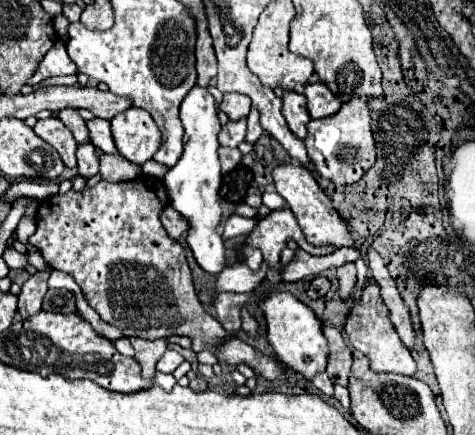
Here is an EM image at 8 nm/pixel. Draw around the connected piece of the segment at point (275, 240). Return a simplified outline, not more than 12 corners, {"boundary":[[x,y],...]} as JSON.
{"boundary":[[289,207],[271,211],[249,233],[269,267],[279,267],[287,239],[327,255],[331,247],[309,245]]}

